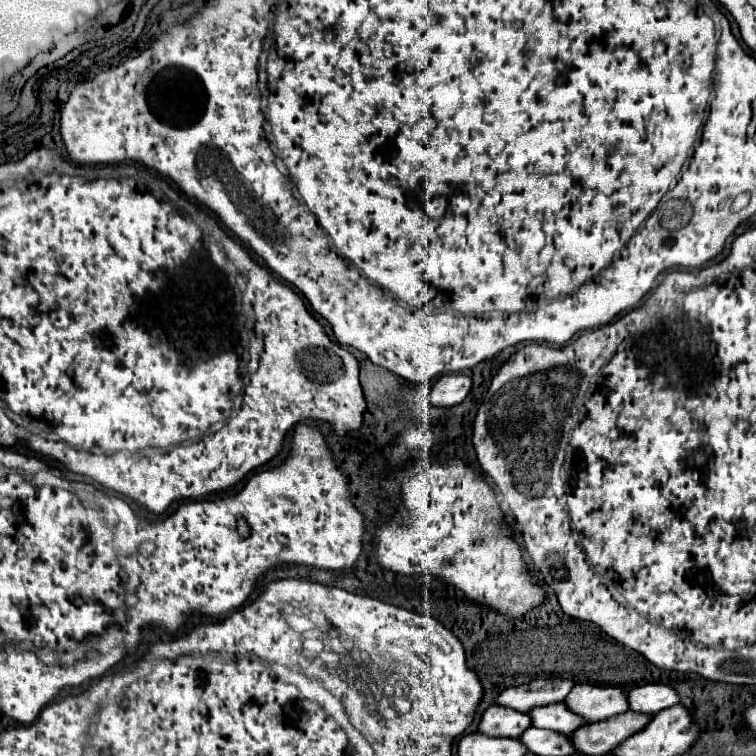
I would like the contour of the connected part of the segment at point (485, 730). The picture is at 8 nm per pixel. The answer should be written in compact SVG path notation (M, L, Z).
M491 705L481 715L479 733L487 735L487 737L517 739L529 725L531 725L531 719L527 717L527 713L519 713L515 709L507 709L501 705Z

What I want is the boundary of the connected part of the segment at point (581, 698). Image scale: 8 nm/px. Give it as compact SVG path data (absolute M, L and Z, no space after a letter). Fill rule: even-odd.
M575 685L565 697L567 709L573 709L587 723L603 721L627 711L627 695L619 687Z

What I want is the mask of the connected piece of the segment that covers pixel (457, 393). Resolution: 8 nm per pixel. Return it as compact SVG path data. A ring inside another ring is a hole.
M443 375L439 377L429 393L429 403L437 407L451 407L465 399L471 389L471 379L467 375Z

